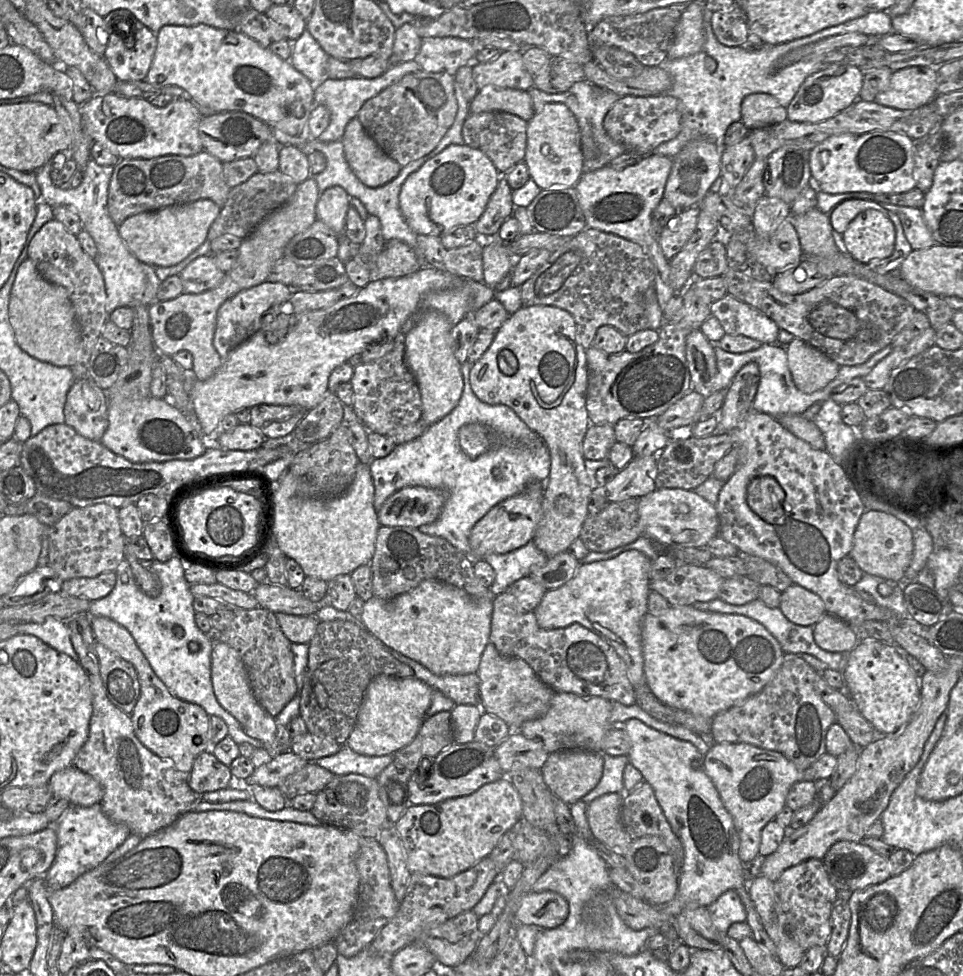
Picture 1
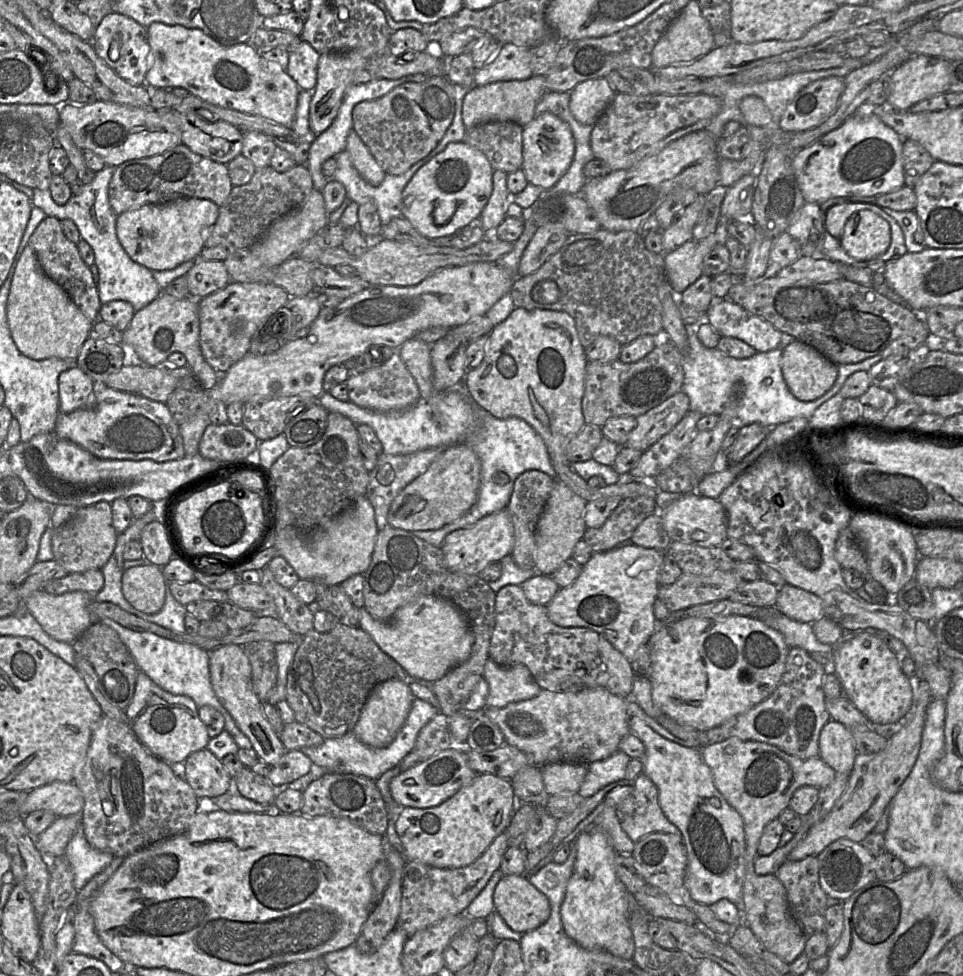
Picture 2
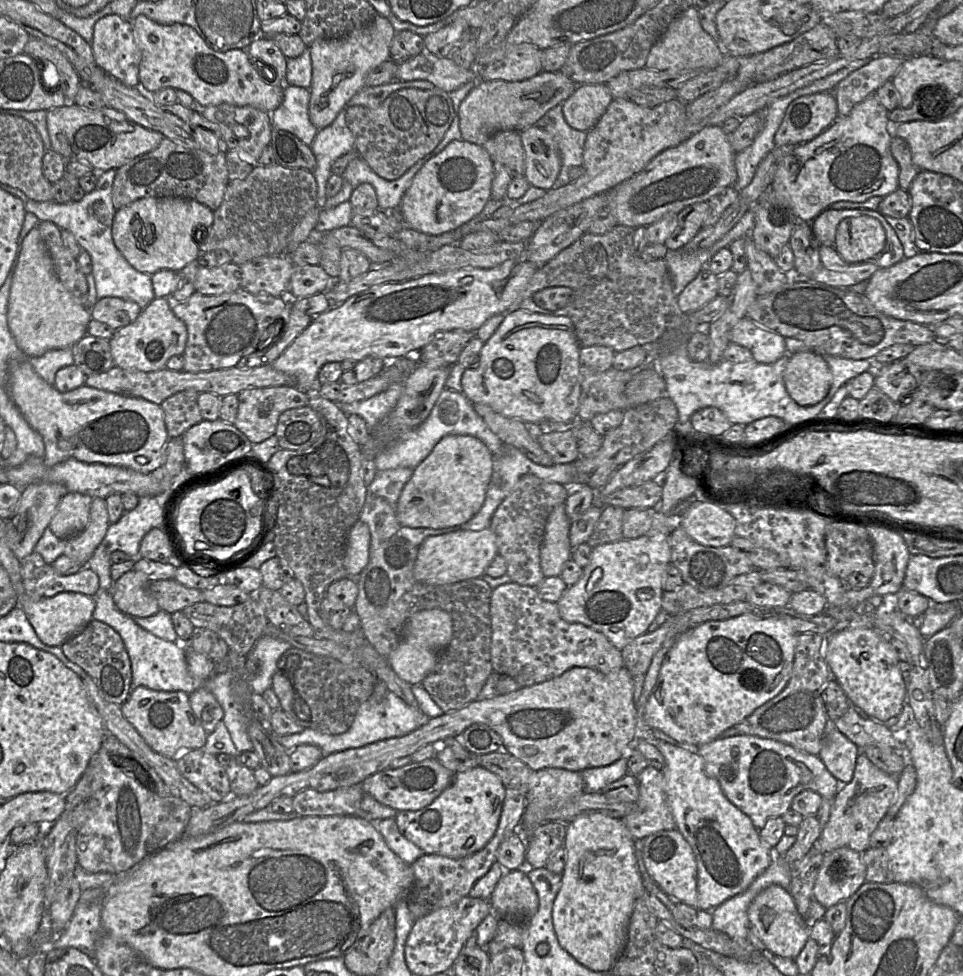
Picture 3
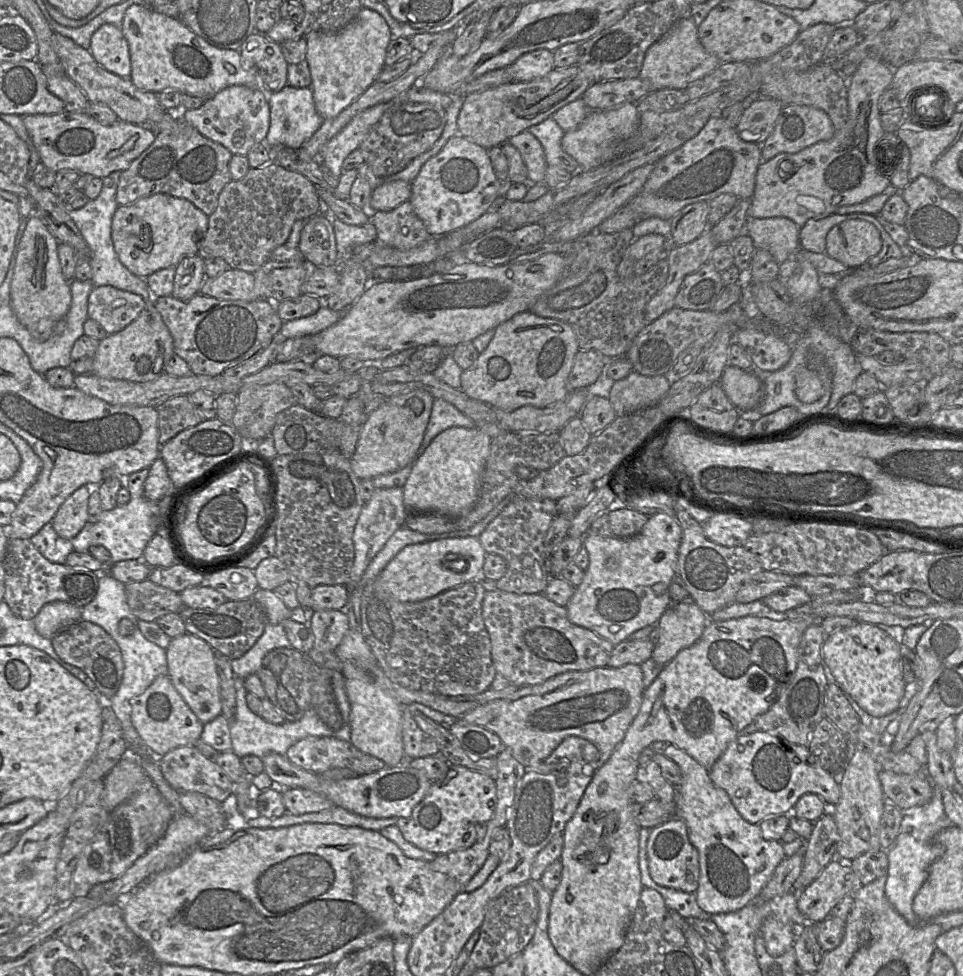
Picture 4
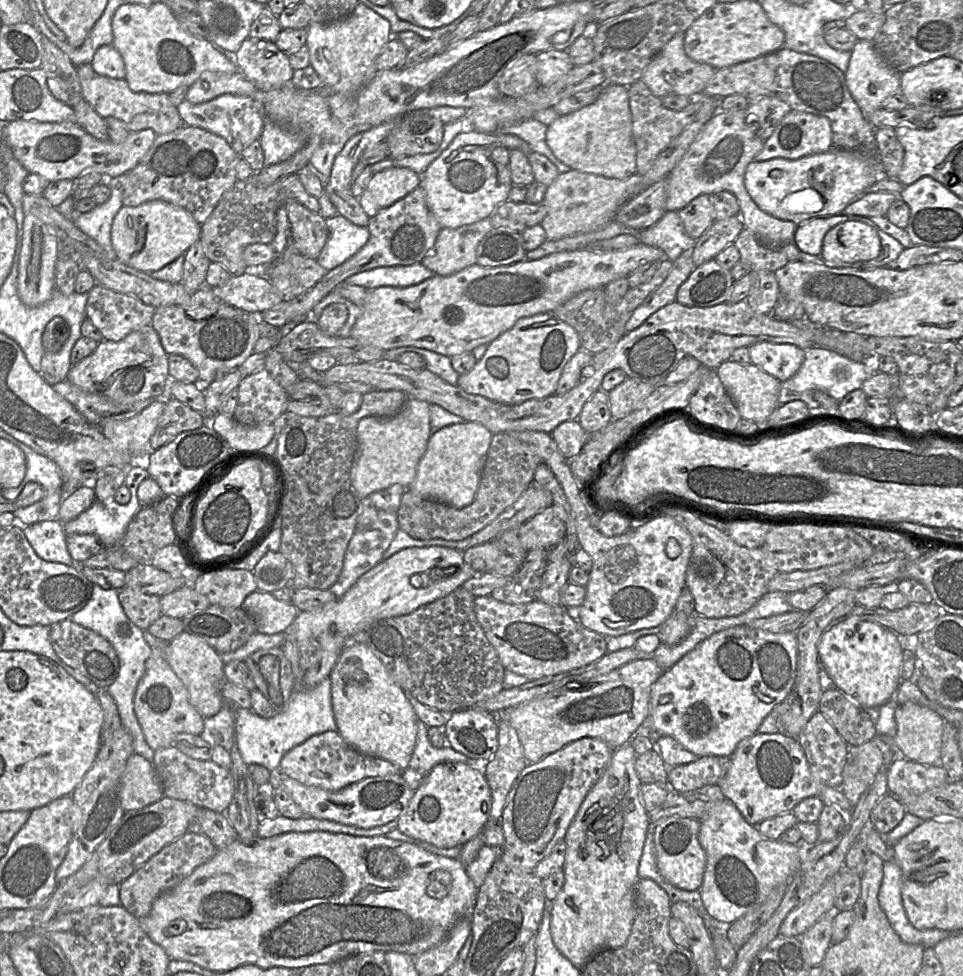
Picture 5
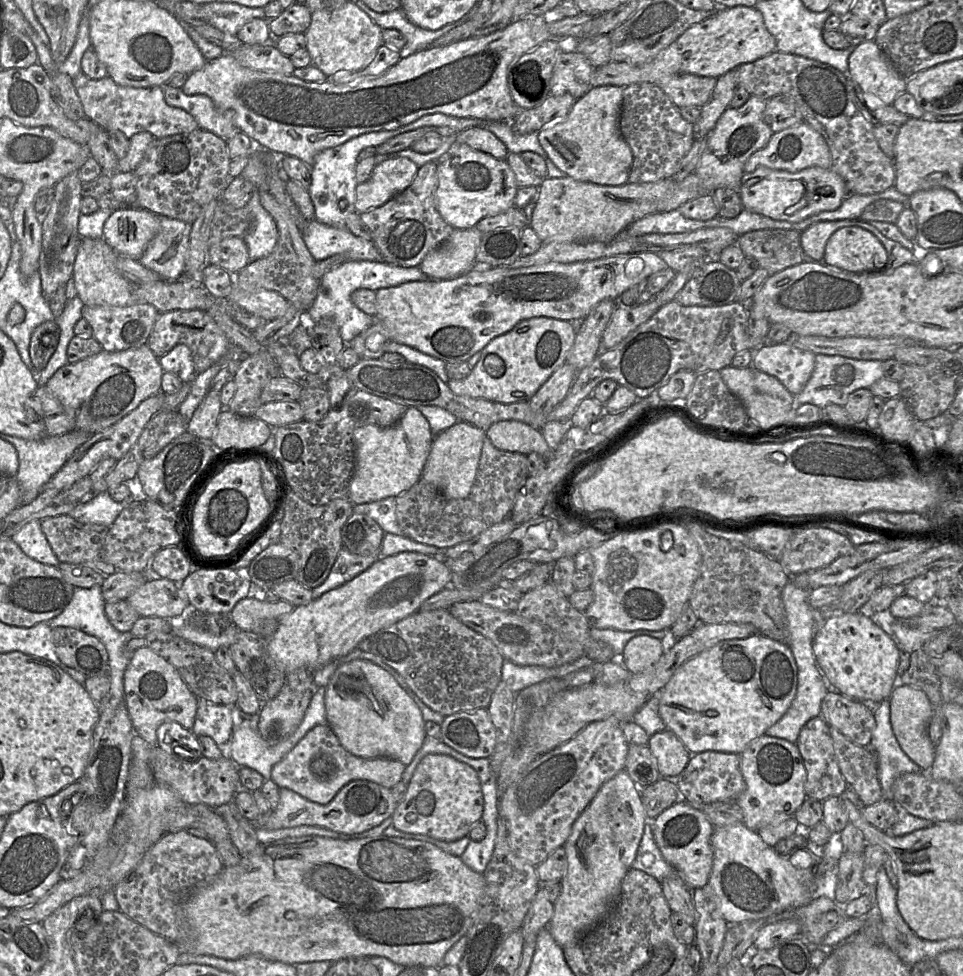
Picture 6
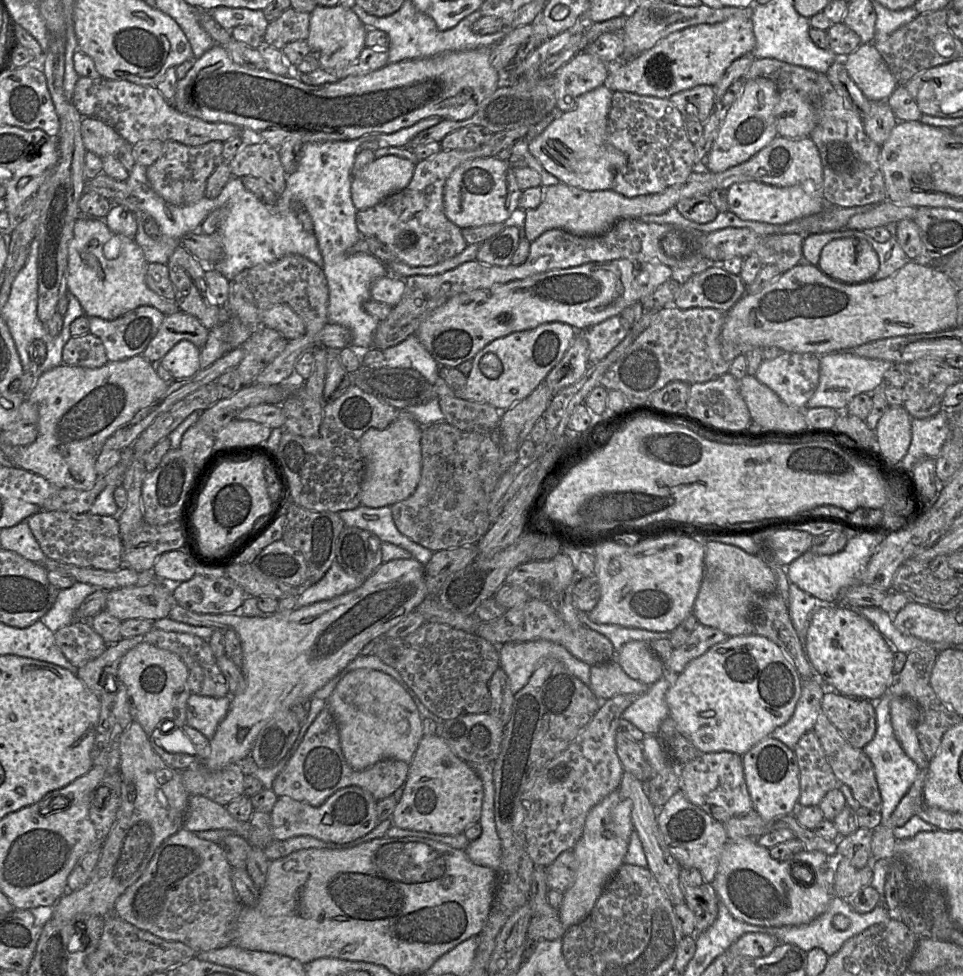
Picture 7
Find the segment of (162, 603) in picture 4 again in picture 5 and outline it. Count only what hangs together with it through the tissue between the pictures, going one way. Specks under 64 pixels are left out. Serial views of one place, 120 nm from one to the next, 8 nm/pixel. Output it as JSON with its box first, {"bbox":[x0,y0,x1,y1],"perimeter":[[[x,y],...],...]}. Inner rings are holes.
{"bbox":[118,586,162,630],"perimeter":[[[124,586],[119,590],[118,598],[128,619],[141,630],[147,630],[162,616],[160,597],[157,595]]]}

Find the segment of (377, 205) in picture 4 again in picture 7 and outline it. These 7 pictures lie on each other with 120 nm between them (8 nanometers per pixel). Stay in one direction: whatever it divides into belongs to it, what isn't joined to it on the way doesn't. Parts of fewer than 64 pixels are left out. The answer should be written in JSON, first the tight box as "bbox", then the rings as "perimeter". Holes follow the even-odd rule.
{"bbox":[351,155,415,211],"perimeter":[[[387,155],[376,158],[355,173],[351,197],[357,211],[370,208],[390,194],[404,189],[413,177],[415,164],[410,160]]]}

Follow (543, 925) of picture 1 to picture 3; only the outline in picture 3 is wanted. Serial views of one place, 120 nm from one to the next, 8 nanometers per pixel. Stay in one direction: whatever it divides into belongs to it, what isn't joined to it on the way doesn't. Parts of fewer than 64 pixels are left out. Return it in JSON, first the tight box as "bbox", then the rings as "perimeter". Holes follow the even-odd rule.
{"bbox":[491,870,539,922],"perimeter":[[[523,870],[505,871],[491,897],[492,912],[508,922],[528,922],[537,912],[539,898]]]}

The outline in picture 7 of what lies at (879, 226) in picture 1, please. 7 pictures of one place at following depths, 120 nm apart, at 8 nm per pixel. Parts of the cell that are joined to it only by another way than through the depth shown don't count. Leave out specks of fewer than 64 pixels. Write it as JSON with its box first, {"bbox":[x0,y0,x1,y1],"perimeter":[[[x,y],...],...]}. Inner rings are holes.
{"bbox":[817,238,879,284],"perimeter":[[[840,238],[824,246],[817,266],[834,280],[858,284],[874,278],[879,270],[879,258],[866,240]]]}

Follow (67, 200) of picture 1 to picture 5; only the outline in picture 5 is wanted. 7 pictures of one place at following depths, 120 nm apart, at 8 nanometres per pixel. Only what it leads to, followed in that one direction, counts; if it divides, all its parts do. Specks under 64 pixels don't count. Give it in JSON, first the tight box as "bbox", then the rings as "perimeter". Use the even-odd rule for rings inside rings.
{"bbox":[73,173,127,247],"perimeter":[[[123,173],[104,179],[103,183],[111,190],[109,199],[88,212],[75,215],[73,223],[76,227],[103,247],[112,247],[111,227],[115,215],[123,206],[122,196],[127,178],[127,173]]]}

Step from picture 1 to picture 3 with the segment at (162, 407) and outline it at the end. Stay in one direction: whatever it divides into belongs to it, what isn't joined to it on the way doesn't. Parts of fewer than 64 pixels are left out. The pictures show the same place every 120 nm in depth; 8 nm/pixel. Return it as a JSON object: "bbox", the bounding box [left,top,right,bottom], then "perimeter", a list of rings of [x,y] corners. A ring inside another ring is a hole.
{"bbox":[7,360,170,474],"perimeter":[[[28,360],[11,361],[7,386],[24,419],[42,436],[46,466],[75,458],[84,463],[119,466],[148,474],[165,463],[170,438],[158,404],[86,385],[60,392],[43,380]]]}

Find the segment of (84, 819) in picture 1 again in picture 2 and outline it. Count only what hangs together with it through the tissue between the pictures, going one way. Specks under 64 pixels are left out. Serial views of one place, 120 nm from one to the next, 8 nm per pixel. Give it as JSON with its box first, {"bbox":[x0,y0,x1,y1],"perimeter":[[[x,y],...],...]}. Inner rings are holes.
{"bbox":[65,823,114,891],"perimeter":[[[82,823],[69,841],[65,856],[72,867],[74,886],[78,891],[103,871],[114,858],[112,854],[95,849],[89,844]]]}

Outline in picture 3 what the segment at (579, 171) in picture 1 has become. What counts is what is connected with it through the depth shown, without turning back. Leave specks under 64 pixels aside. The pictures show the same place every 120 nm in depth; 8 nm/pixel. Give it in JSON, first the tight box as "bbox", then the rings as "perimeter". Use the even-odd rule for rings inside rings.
{"bbox":[520,125,561,191],"perimeter":[[[533,125],[520,132],[525,152],[525,174],[530,185],[546,191],[553,185],[561,169],[558,147],[553,137]]]}

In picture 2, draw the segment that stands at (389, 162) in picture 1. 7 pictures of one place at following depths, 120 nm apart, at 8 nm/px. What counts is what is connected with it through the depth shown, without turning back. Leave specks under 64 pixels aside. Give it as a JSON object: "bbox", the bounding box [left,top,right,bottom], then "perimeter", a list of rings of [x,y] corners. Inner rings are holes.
{"bbox":[346,130,386,186],"perimeter":[[[351,130],[347,137],[346,151],[350,154],[354,167],[365,181],[373,186],[382,183],[386,173],[354,130]]]}

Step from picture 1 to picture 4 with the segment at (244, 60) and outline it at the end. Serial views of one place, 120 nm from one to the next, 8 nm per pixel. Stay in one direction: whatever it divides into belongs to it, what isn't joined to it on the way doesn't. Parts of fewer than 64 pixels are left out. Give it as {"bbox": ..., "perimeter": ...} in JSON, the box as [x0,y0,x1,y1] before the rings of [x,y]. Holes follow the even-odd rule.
{"bbox":[120,4,263,100],"perimeter":[[[144,4],[127,8],[120,29],[129,46],[129,78],[140,90],[155,94],[176,90],[203,100],[232,85],[244,85],[263,92],[260,77],[242,68],[238,50],[217,48],[179,20],[155,12]]]}

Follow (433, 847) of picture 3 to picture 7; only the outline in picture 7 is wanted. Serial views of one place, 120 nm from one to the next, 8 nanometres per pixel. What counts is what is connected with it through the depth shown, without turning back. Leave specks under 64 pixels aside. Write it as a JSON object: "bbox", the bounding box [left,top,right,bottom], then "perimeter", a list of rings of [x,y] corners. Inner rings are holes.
{"bbox":[391,734,483,835],"perimeter":[[[438,734],[424,735],[410,762],[403,792],[391,815],[391,821],[393,825],[402,829],[440,835],[457,835],[463,833],[469,825],[479,821],[483,795],[482,780],[468,763],[460,759]]]}

